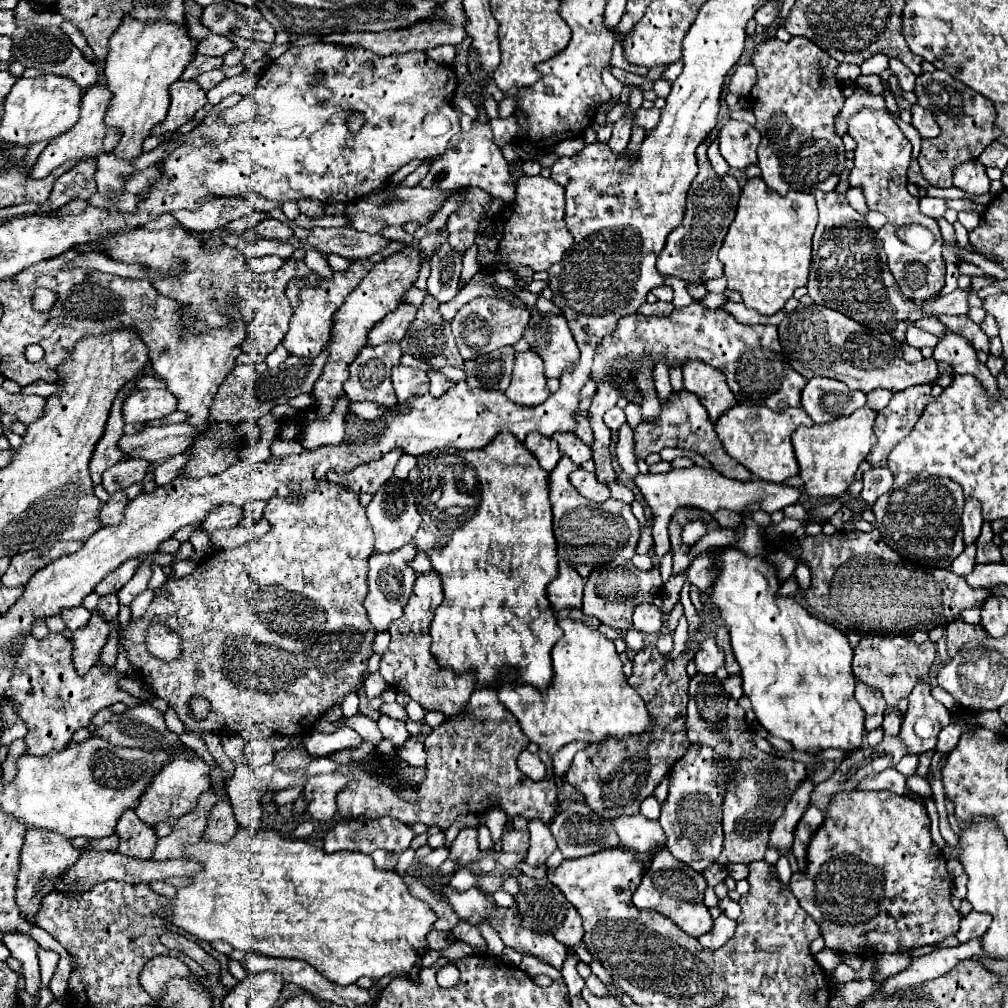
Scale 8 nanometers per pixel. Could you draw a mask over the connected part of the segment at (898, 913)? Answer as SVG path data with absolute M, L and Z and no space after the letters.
M852 790L832 796L824 822L810 838L804 868L798 868L790 878L790 890L800 906L820 924L826 946L838 954L868 958L938 944L948 934L956 934L960 924L960 916L950 902L952 878L946 870L944 854L930 838L926 808L910 796L896 796L888 790Z

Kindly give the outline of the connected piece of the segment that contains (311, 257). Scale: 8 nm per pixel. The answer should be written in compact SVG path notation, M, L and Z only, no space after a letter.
M315 249L306 252L304 262L310 270L320 274L324 279L331 279L333 271L329 267L325 257Z

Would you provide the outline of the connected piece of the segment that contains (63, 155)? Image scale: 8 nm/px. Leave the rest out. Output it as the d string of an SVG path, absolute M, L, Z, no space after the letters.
M96 84L96 88L88 88L88 92L84 92L82 96L82 106L80 106L80 120L76 122L76 126L72 130L68 130L64 136L58 136L56 140L52 140L44 152L38 156L38 162L34 164L30 176L32 178L46 178L54 168L74 160L74 162L82 162L92 158L92 162L104 154L104 152L112 152L118 144L116 132L108 132L108 128L104 128L104 112L108 108L108 100L112 98L112 94L108 92L108 88L104 88L104 84Z

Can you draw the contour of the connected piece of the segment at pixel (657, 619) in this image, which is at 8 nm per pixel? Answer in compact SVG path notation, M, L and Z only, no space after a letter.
M642 602L634 612L634 628L644 634L658 634L664 628L664 614L650 602Z

